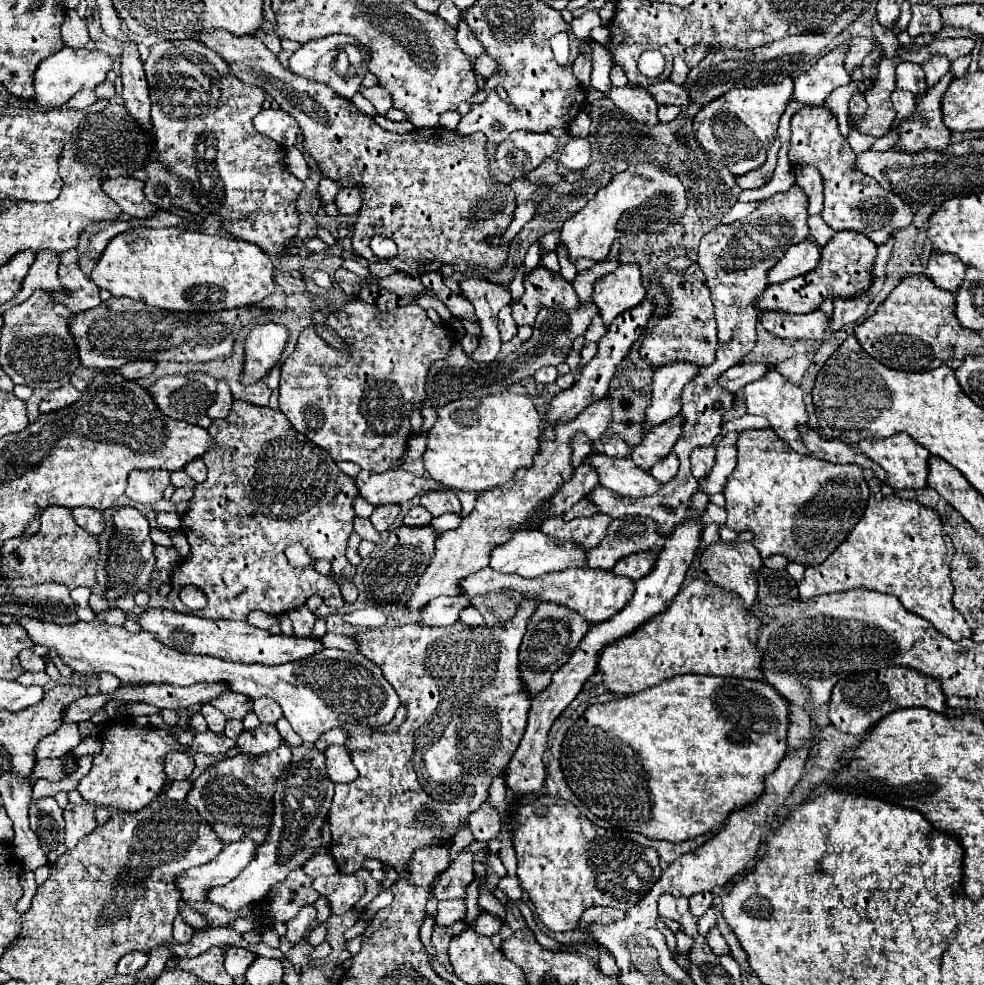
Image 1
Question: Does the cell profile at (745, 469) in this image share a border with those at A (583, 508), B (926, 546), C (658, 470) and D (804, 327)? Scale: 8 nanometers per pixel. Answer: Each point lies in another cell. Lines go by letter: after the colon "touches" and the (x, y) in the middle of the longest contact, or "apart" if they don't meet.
A: apart
B: touches (853, 526)
C: apart
D: apart

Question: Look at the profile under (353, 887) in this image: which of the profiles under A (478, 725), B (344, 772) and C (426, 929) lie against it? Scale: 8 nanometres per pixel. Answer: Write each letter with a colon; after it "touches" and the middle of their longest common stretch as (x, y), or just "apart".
A: touches (347, 874)
B: apart
C: apart

